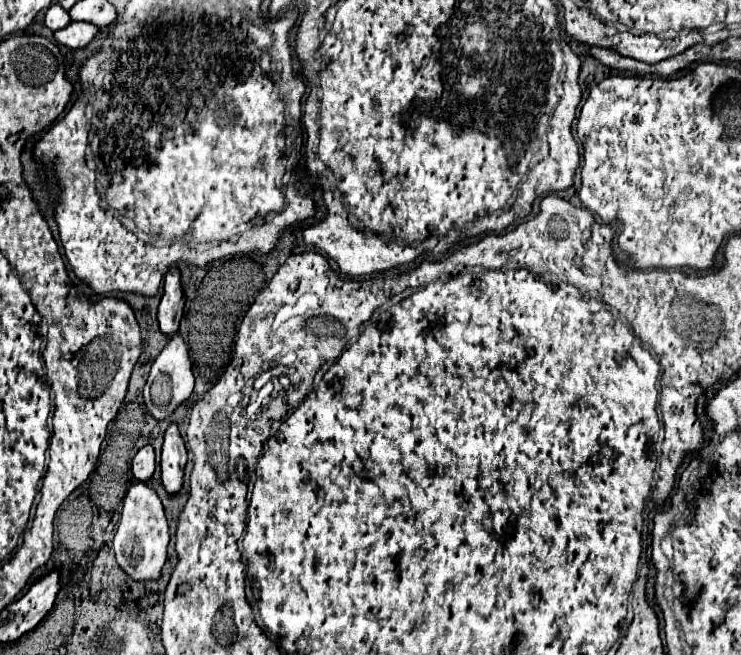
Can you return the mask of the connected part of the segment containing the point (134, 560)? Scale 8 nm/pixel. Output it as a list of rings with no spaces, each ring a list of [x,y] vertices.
[[[134,482],[124,498],[124,508],[118,524],[118,532],[114,536],[114,552],[118,564],[134,578],[134,580],[154,580],[160,578],[160,570],[166,562],[166,546],[168,546],[168,522],[164,506],[158,494],[146,486],[144,482]]]

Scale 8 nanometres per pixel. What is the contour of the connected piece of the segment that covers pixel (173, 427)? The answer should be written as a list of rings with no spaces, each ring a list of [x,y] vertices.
[[[172,422],[166,428],[160,466],[162,466],[162,484],[166,492],[178,494],[182,488],[182,476],[184,476],[184,466],[186,466],[186,448],[184,448],[184,440],[180,436],[180,428],[176,422]]]

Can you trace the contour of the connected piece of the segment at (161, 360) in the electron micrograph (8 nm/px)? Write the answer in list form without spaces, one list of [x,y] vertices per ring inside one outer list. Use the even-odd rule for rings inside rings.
[[[176,332],[168,338],[168,344],[162,348],[158,358],[154,360],[148,382],[144,386],[144,392],[150,390],[154,378],[160,374],[170,374],[170,378],[172,378],[172,400],[166,406],[166,410],[170,414],[170,412],[174,412],[174,408],[178,404],[182,404],[184,400],[190,398],[192,388],[194,388],[192,360],[190,360],[188,346],[186,346],[184,338],[180,336],[180,332]]]

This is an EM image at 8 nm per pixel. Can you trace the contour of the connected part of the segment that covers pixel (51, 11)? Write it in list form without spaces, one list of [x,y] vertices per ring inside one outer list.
[[[52,4],[52,6],[48,8],[48,12],[46,12],[46,18],[44,18],[44,24],[46,24],[52,32],[56,32],[56,30],[60,30],[60,28],[66,28],[70,22],[72,22],[72,20],[70,20],[68,12],[66,12],[60,4]]]

